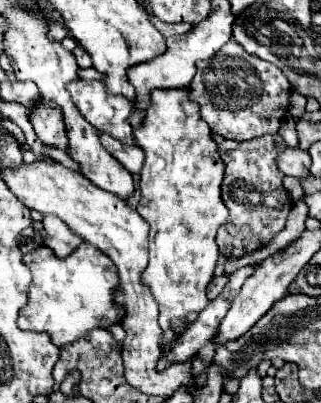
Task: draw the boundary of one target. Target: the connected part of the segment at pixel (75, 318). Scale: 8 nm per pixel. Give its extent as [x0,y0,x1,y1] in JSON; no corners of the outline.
[17,244,125,348]

